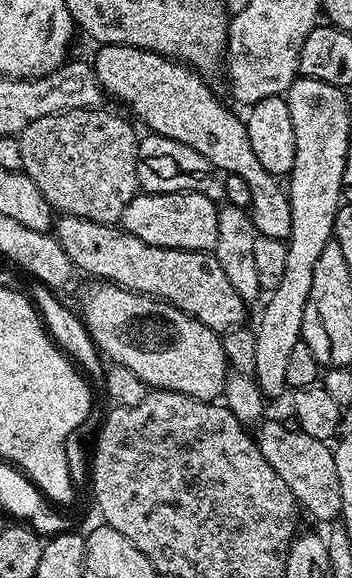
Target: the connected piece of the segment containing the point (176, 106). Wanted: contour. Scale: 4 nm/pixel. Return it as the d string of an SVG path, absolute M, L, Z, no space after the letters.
M105 43L95 49L92 68L111 98L113 95L121 99L148 126L151 134L170 137L170 141L182 141L182 145L190 145L190 149L202 153L213 168L243 177L250 188L250 216L256 235L288 240L290 201L285 184L277 176L266 173L258 157L254 157L247 122L224 107L223 101L208 88L203 74L177 60L130 45Z

